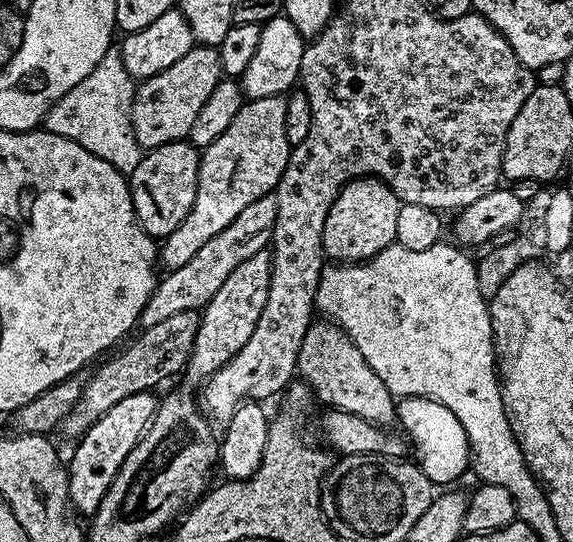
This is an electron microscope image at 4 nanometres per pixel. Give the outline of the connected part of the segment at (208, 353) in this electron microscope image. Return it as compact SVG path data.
M267 249L259 250L250 260L242 260L222 288L214 292L214 300L210 300L200 314L200 327L192 345L192 354L188 357L186 374L199 380L207 380L214 371L222 368L235 356L242 344L254 336L254 324L258 324L258 316L266 304L266 296L270 288L270 272L272 271L272 255Z

